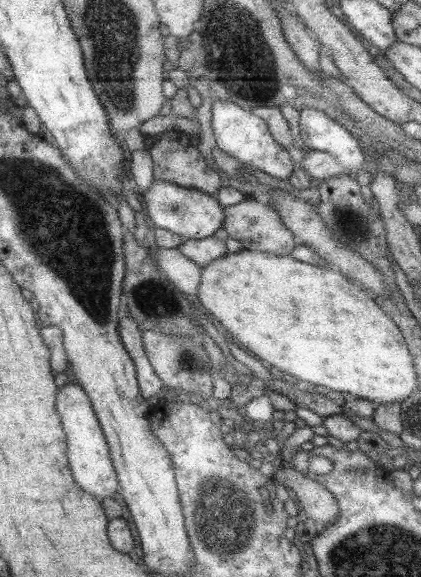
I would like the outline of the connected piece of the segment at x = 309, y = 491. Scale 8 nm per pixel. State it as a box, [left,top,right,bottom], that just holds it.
[272,466,339,529]

